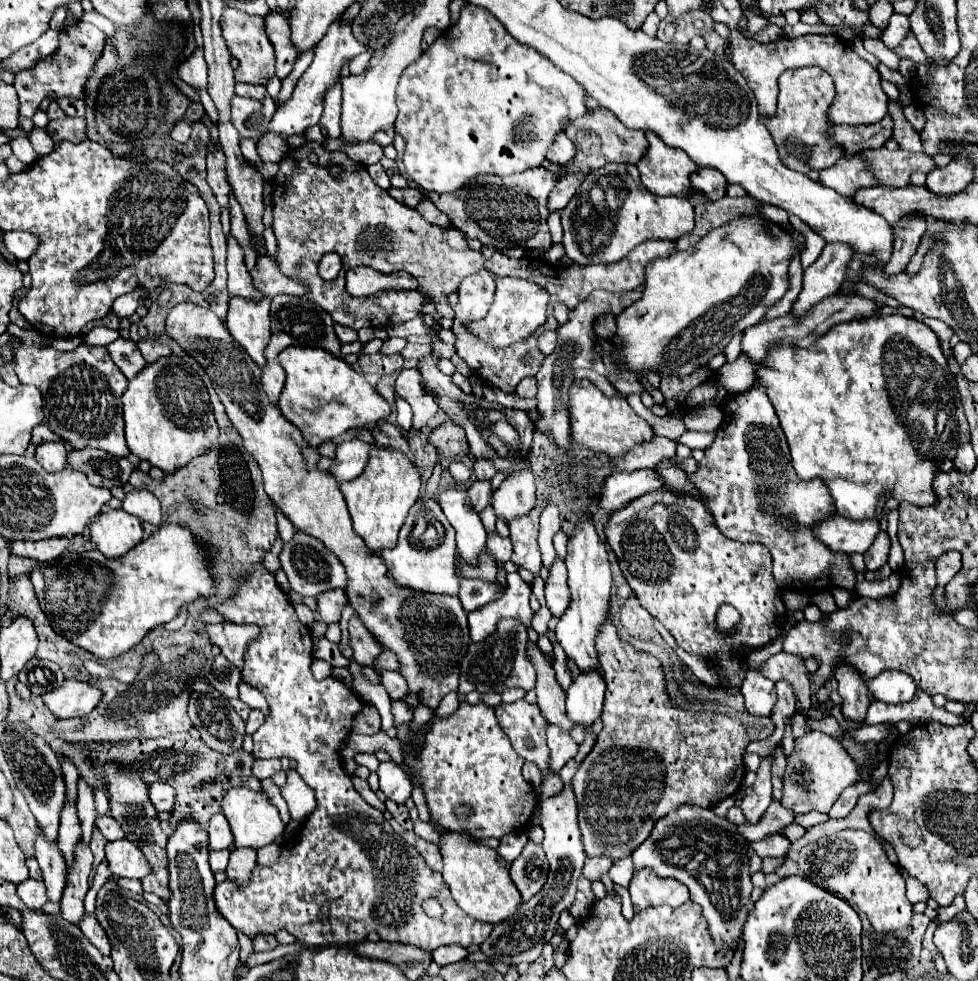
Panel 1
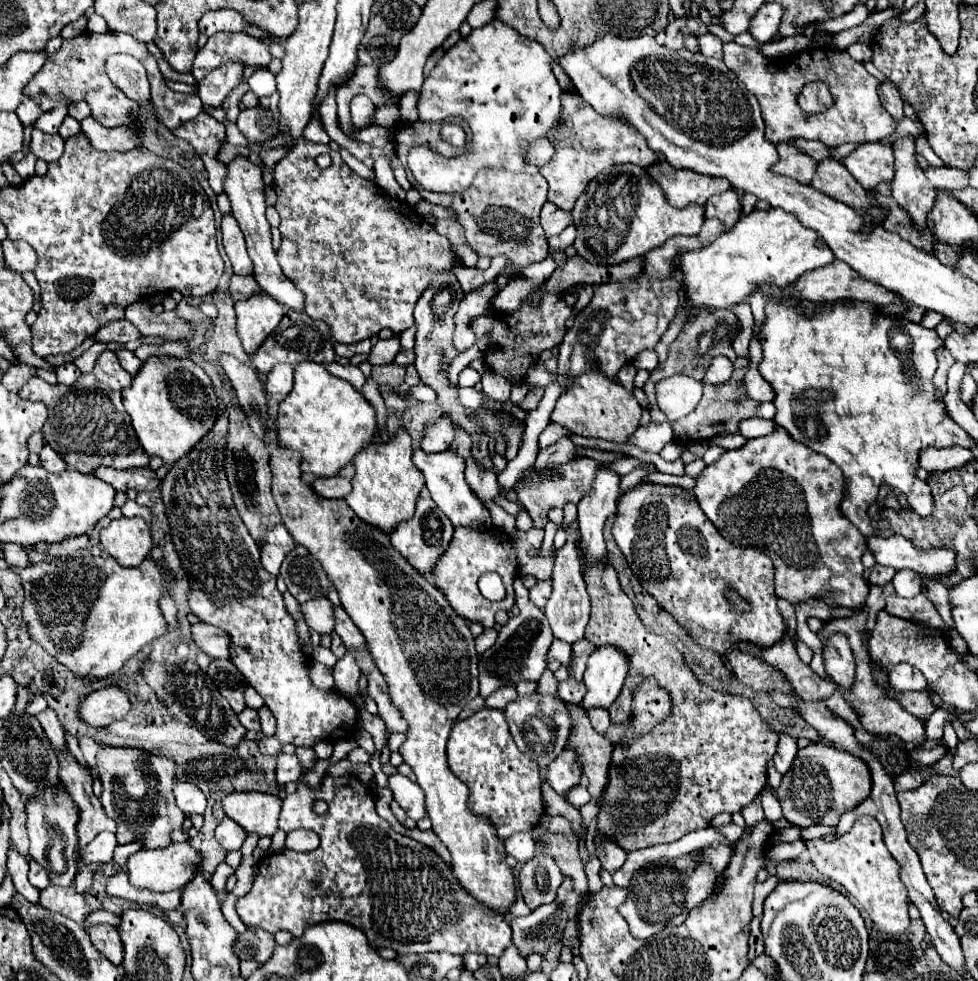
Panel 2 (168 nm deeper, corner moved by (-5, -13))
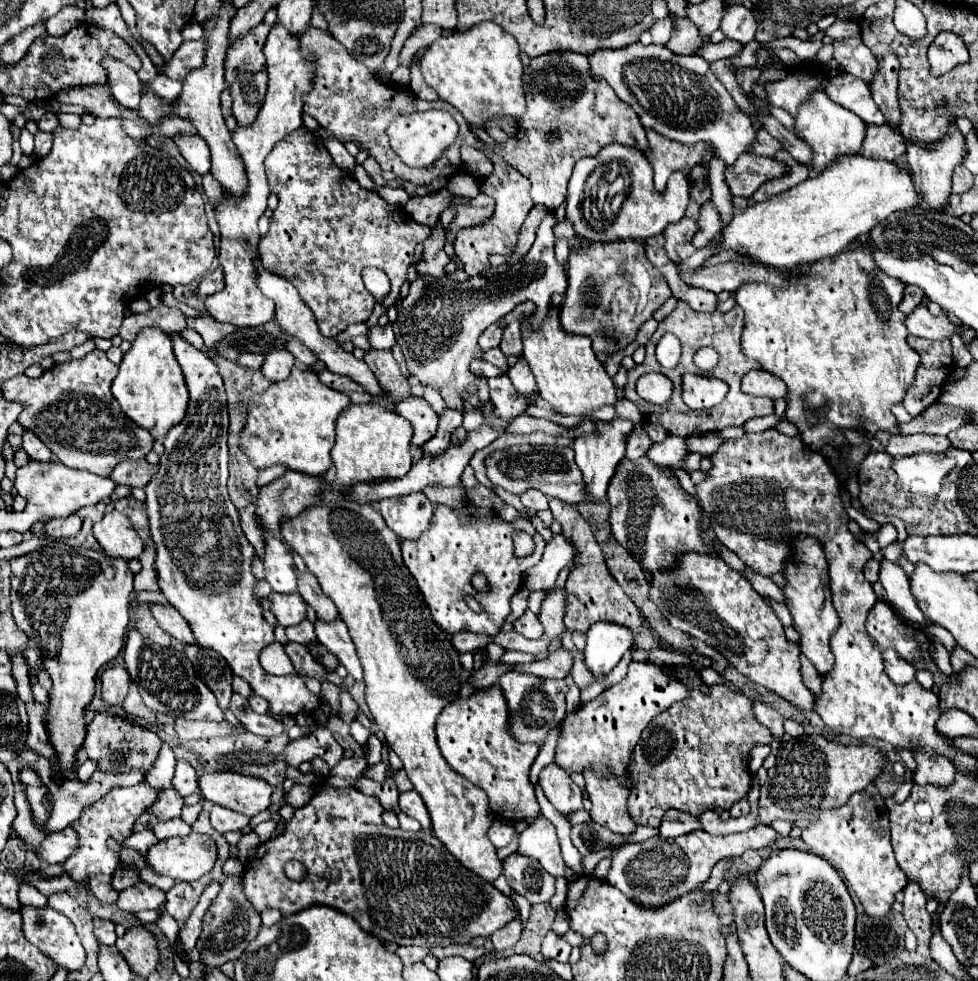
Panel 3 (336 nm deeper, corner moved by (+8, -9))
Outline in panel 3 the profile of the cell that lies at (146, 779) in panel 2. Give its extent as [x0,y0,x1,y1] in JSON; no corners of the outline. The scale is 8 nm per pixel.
[83,713,163,775]

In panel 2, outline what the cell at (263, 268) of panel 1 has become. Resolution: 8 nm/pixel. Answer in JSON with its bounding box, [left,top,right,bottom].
[230,275,262,301]

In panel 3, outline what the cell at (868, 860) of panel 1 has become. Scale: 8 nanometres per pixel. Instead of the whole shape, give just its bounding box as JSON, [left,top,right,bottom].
[801,785,907,917]

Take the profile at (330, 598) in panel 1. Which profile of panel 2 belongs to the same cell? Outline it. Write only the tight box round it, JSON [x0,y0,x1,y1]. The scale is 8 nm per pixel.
[300,597,334,633]

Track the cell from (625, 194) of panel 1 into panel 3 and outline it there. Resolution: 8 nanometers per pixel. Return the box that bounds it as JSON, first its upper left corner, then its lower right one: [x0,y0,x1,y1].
[567,145,691,243]

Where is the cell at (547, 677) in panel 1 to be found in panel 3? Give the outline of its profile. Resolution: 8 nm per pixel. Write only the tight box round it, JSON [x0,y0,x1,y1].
[583,769,635,833]

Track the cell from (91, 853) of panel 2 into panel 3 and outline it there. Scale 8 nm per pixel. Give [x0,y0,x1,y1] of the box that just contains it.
[39,827,79,863]

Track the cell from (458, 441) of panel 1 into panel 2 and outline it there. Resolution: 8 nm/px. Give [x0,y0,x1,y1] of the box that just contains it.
[420,415,454,453]

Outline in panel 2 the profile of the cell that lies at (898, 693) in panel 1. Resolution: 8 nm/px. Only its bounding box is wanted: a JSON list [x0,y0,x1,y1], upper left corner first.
[890,663,928,691]

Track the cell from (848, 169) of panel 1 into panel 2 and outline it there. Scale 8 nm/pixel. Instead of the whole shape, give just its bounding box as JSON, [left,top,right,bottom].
[842,143,894,189]

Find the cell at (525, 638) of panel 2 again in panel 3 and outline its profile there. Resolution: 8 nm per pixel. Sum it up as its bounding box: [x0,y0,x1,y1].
[513,609,543,639]

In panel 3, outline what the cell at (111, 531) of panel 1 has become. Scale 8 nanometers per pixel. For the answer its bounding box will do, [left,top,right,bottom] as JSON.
[93,511,143,561]

